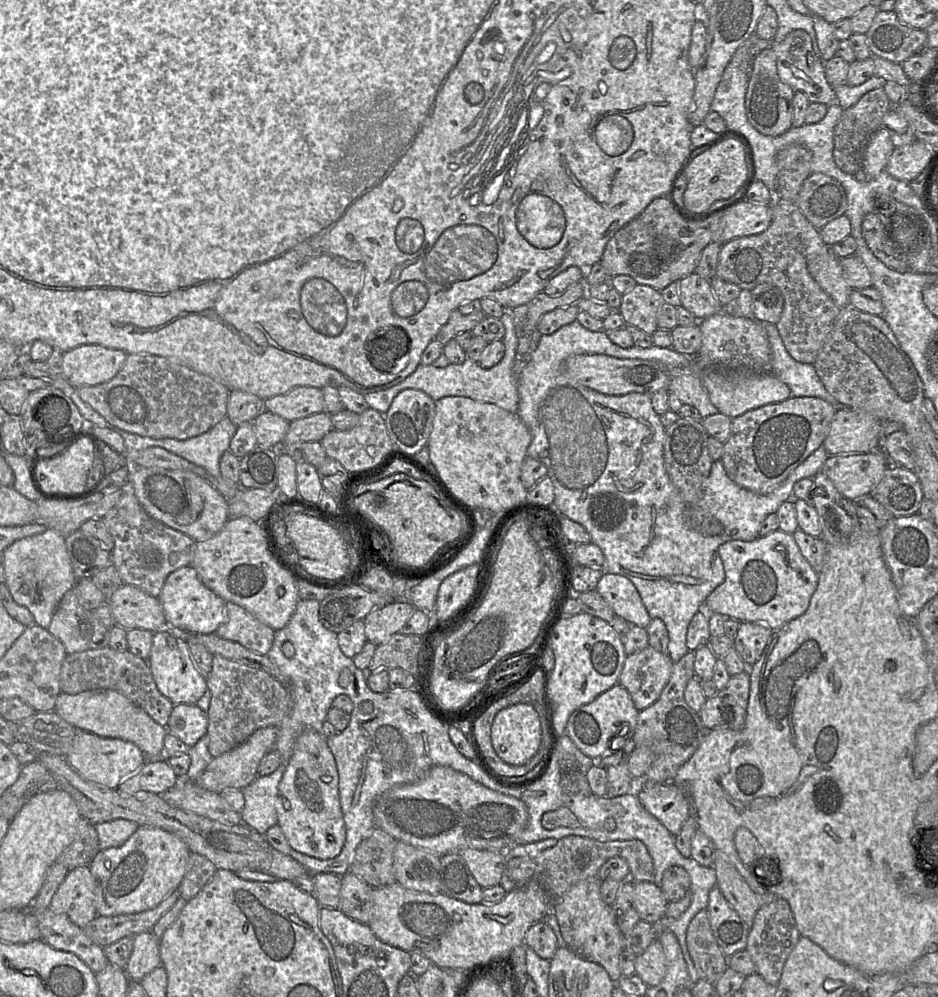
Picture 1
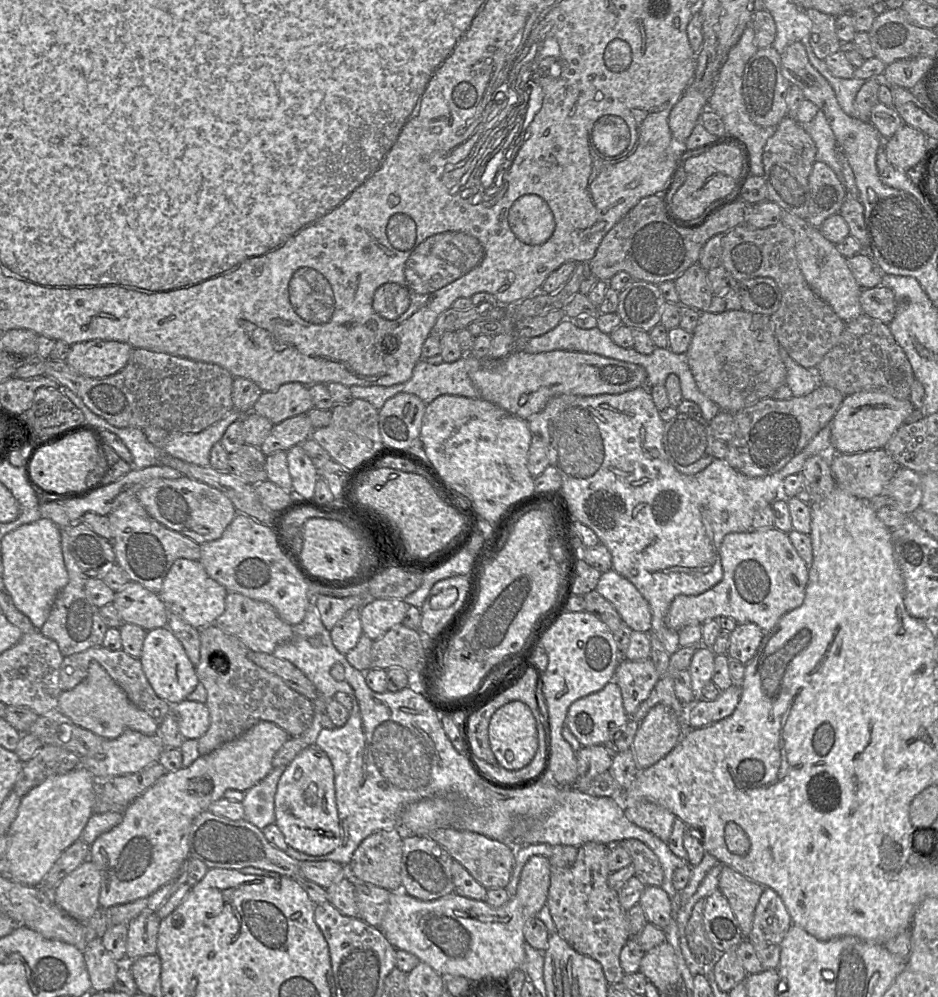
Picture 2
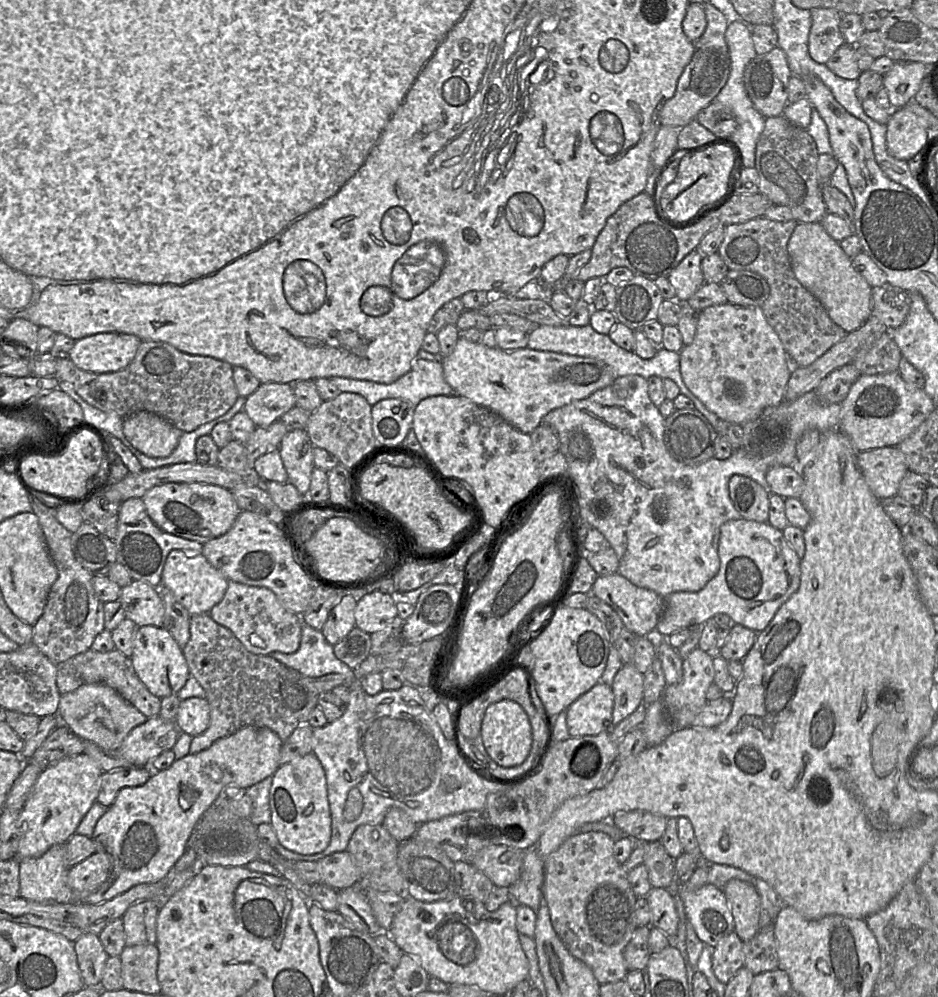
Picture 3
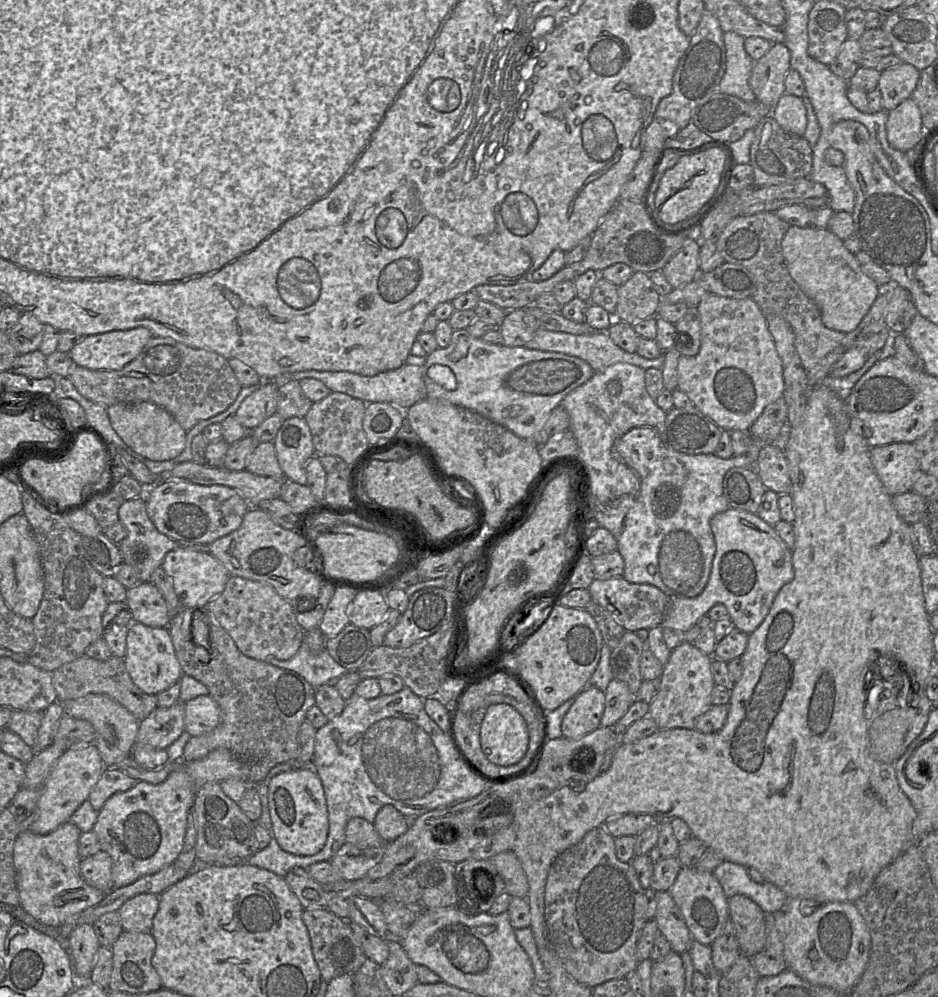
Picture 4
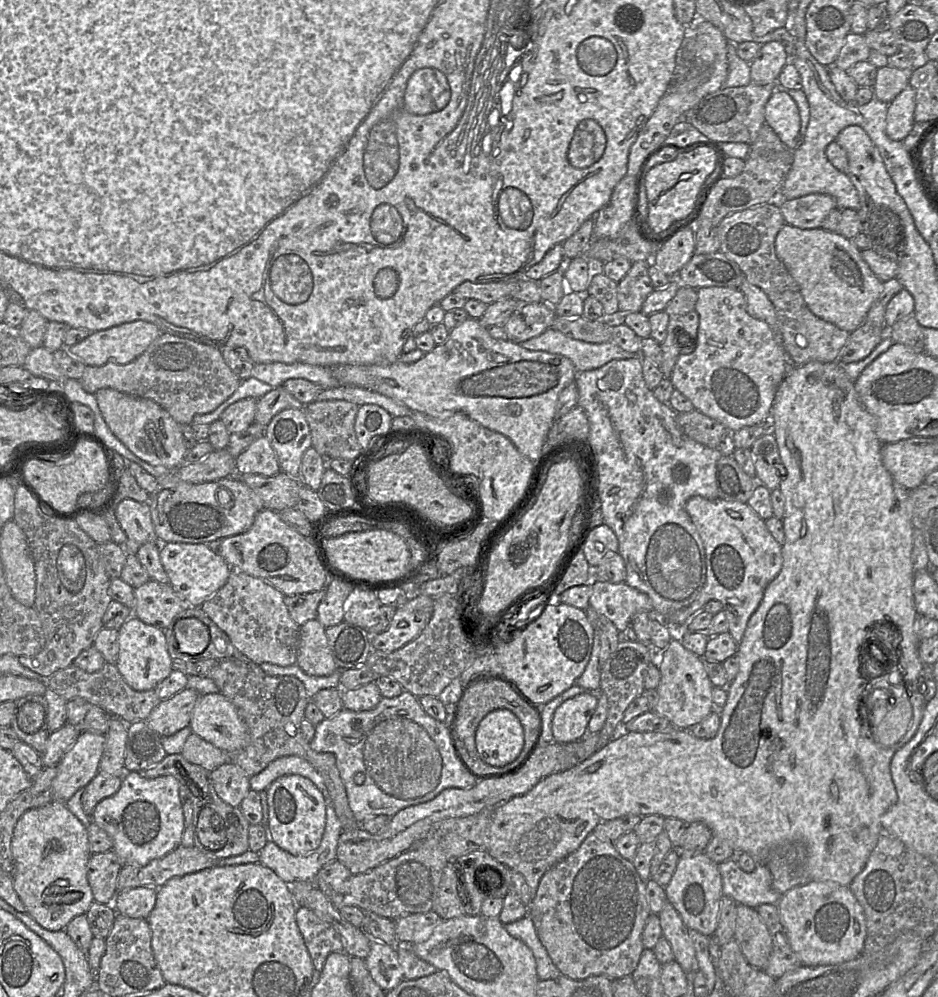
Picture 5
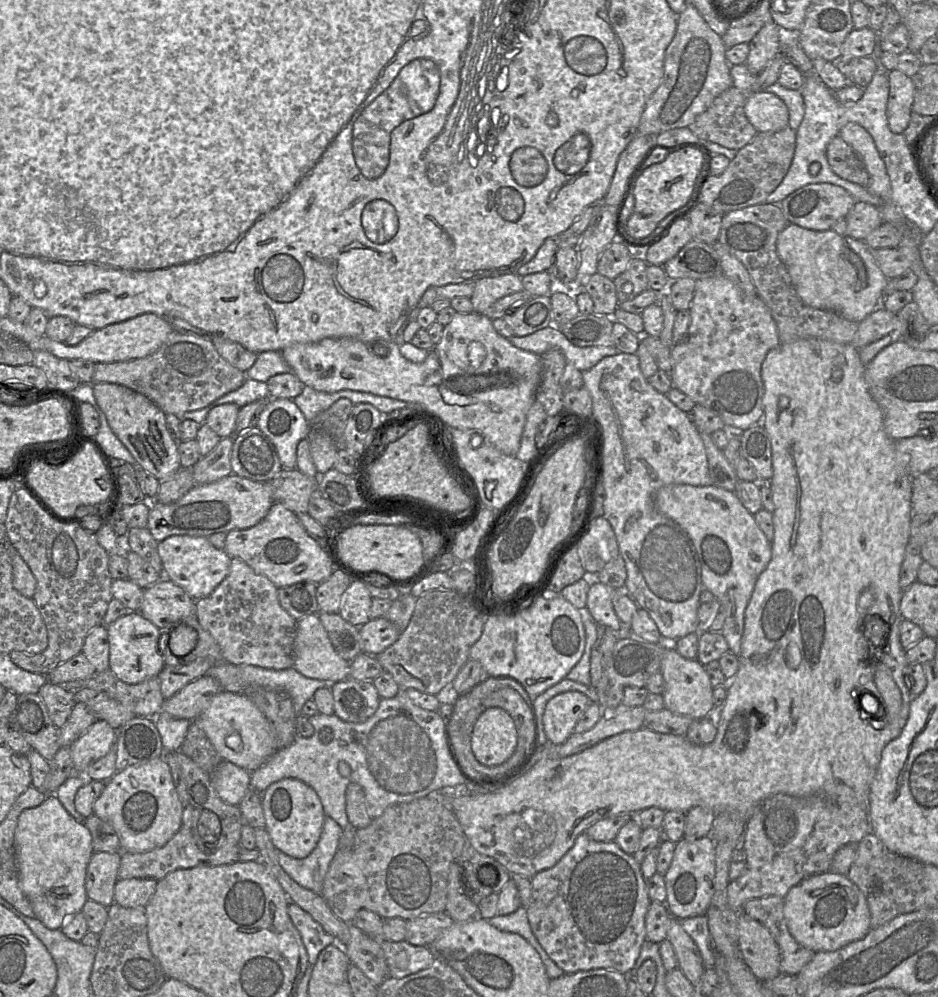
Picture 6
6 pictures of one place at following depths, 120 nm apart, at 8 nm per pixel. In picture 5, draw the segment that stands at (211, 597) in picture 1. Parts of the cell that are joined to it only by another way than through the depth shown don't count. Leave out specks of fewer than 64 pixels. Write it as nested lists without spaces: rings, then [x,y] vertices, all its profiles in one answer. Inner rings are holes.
[[[160,543],[160,560],[169,577],[169,583],[185,602],[193,607],[211,598],[227,582],[231,566],[204,543]]]

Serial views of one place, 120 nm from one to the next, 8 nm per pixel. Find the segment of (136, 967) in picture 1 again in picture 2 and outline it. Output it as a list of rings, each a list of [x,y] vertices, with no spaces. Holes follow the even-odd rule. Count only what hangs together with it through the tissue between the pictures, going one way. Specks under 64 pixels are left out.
[[[144,912],[129,922],[126,964],[143,956],[157,954],[160,921],[157,912]]]

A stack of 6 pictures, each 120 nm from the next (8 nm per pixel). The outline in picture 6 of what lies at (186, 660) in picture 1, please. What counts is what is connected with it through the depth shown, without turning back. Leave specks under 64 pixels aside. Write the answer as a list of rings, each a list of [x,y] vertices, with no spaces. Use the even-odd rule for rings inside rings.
[[[138,611],[128,613],[107,626],[109,668],[123,682],[138,684],[157,677],[165,667],[158,643],[160,629]]]

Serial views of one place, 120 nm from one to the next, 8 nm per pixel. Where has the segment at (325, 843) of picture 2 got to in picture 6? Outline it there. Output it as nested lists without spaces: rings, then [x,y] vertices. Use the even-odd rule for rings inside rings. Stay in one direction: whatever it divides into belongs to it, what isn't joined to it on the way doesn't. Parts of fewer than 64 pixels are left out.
[[[285,778],[271,784],[264,792],[265,829],[274,846],[286,855],[306,858],[317,846],[325,821],[323,805],[316,791],[306,783]]]

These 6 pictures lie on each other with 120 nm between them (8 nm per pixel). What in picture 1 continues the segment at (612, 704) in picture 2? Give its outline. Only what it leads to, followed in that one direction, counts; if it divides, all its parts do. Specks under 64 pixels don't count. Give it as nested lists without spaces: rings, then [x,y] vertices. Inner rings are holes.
[[[616,684],[592,702],[573,711],[568,718],[565,734],[586,756],[599,759],[609,751],[612,741],[611,750],[615,751],[620,748],[622,739],[633,738],[638,713],[629,692],[620,684]],[[618,735],[621,735],[622,739],[615,738]]]

